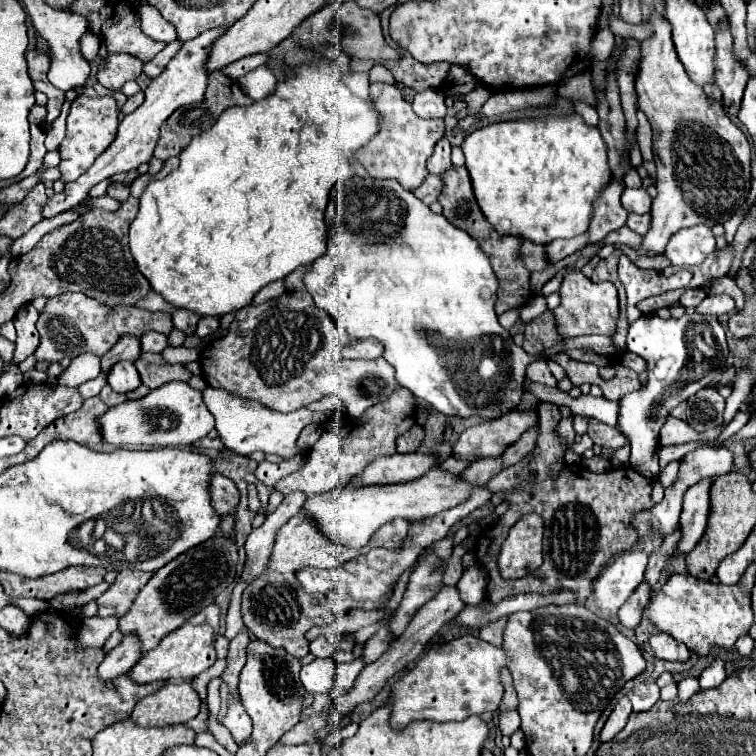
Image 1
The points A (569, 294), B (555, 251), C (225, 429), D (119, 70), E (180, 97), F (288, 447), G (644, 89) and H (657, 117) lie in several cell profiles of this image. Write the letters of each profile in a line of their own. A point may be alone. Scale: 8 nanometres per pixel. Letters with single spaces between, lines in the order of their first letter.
A
B
C F
D
E
G H

